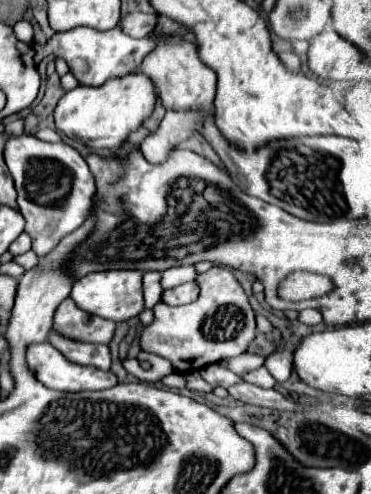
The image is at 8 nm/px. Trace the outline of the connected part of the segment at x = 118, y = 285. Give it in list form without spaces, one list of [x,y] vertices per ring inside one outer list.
[[[106,270],[106,272],[94,272],[80,278],[70,292],[70,298],[88,314],[96,314],[100,318],[108,318],[114,322],[128,320],[132,316],[138,316],[144,308],[142,300],[142,274],[140,270]]]

